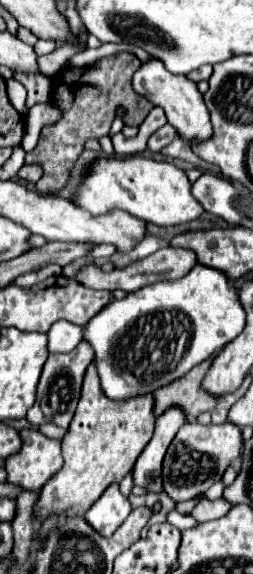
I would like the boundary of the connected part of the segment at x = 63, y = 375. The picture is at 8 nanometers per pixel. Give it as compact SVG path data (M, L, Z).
M82 340L72 352L60 354L60 352L50 352L48 360L42 368L42 376L38 382L38 394L36 394L36 404L40 406L40 414L38 410L28 410L26 418L32 426L40 426L44 422L54 422L62 428L68 428L68 424L72 422L72 416L76 412L76 404L80 400L80 390L82 390L82 380L84 380L84 372L90 364L90 360L94 358L94 350L92 346Z

